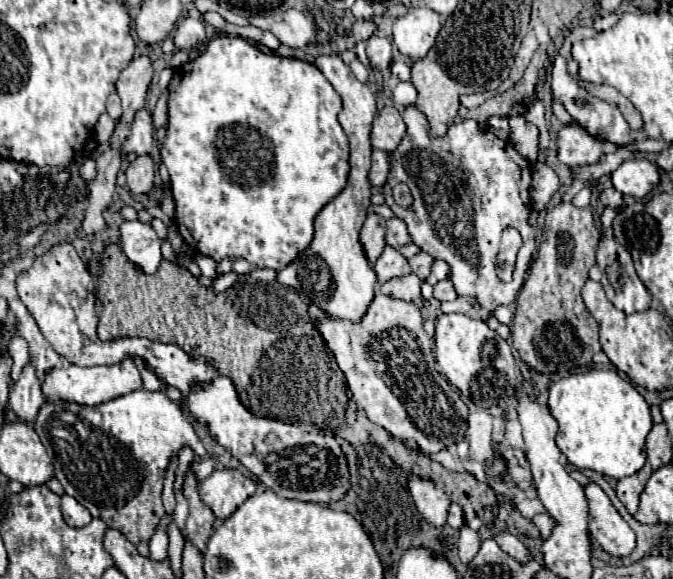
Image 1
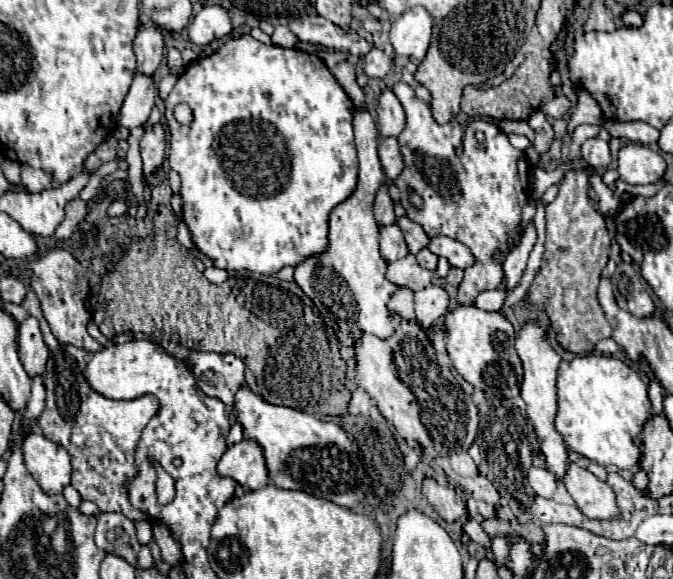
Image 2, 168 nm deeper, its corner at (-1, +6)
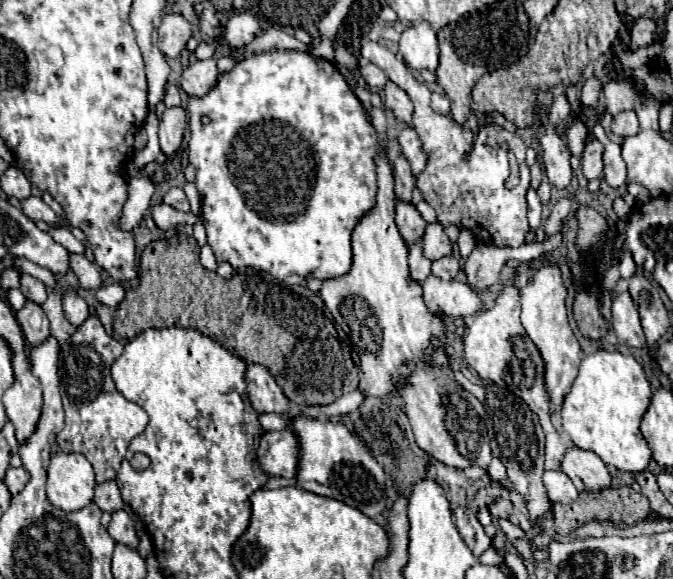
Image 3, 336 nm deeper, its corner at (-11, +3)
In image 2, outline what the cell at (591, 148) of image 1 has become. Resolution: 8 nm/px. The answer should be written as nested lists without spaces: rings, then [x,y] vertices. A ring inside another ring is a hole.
[[[600,137],[586,139],[584,145],[582,145],[582,157],[592,169],[600,169],[600,167],[606,169],[610,165],[610,161],[612,161],[608,141],[604,141]]]

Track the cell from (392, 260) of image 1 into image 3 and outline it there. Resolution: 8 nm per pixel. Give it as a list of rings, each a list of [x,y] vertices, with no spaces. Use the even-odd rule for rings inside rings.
[[[396,204],[396,224],[400,228],[400,236],[404,236],[404,242],[412,246],[416,240],[422,238],[426,222],[414,208],[414,204]]]

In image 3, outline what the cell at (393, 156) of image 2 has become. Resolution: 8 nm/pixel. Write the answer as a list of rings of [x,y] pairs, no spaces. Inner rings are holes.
[[[404,128],[398,136],[398,144],[402,148],[402,156],[410,162],[412,174],[418,176],[426,166],[426,154],[420,148],[420,140],[418,140],[418,134],[414,132],[414,128]]]

